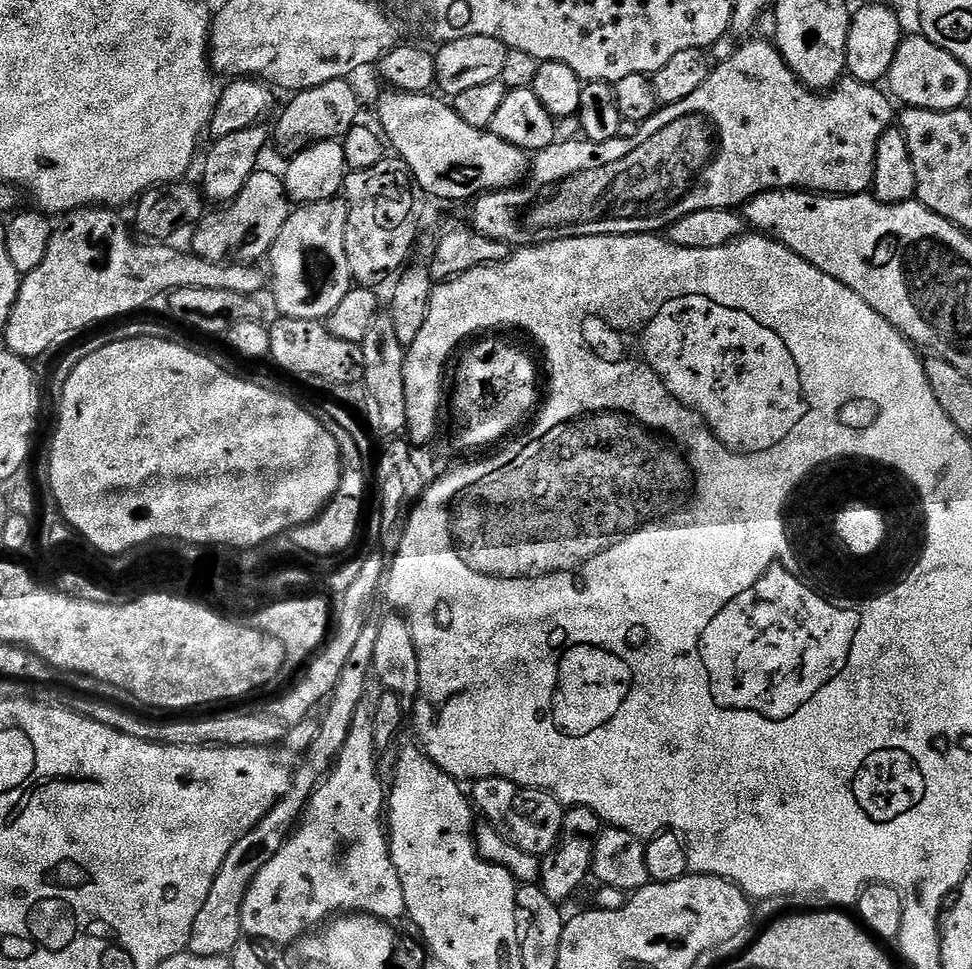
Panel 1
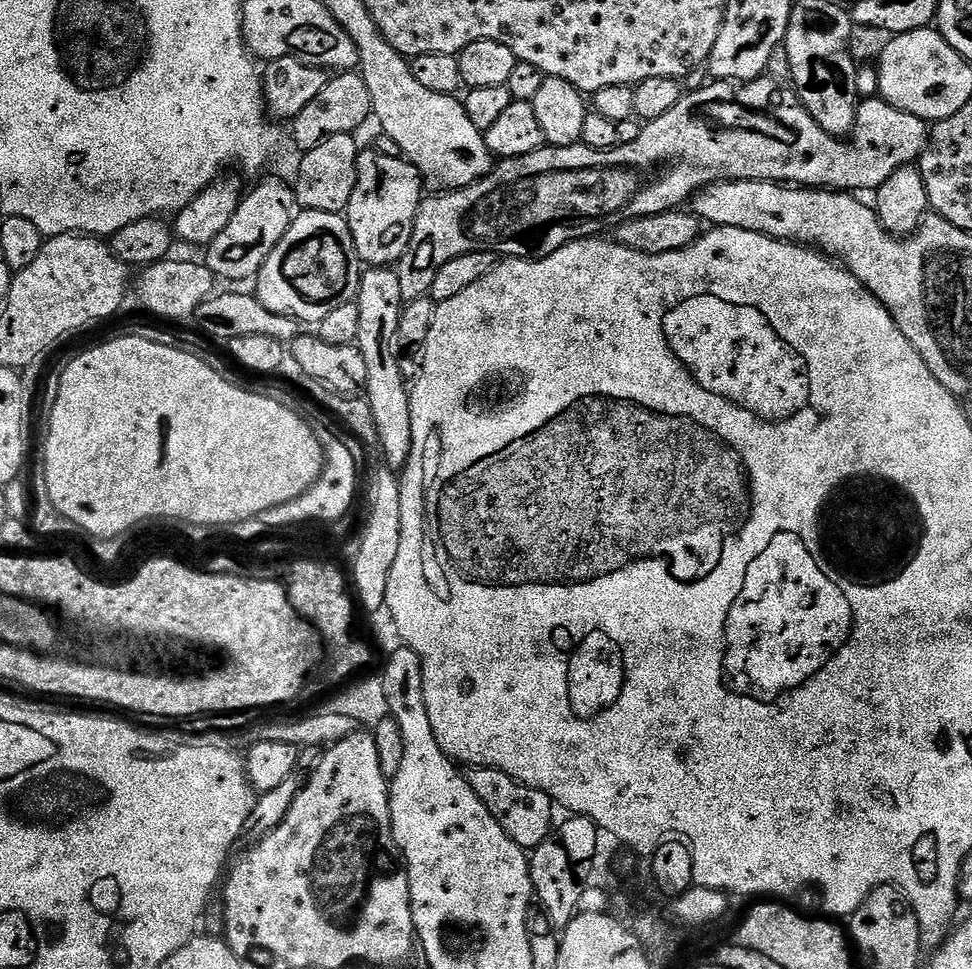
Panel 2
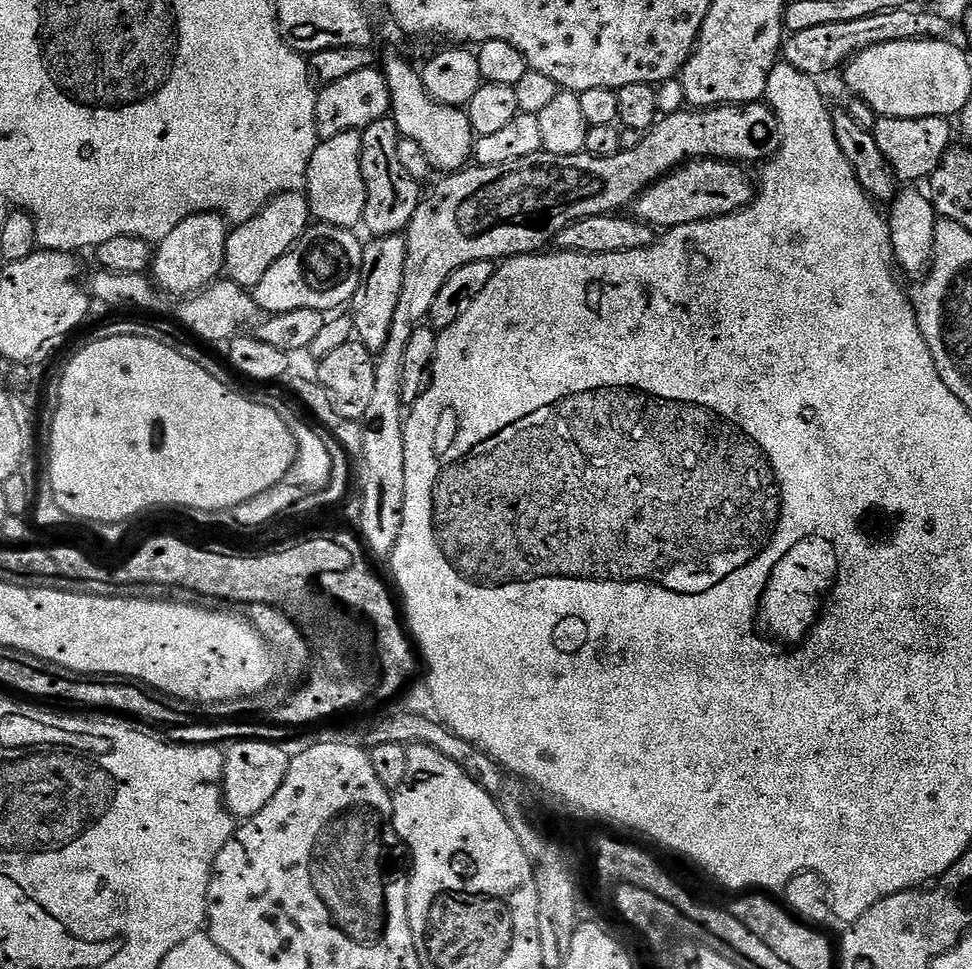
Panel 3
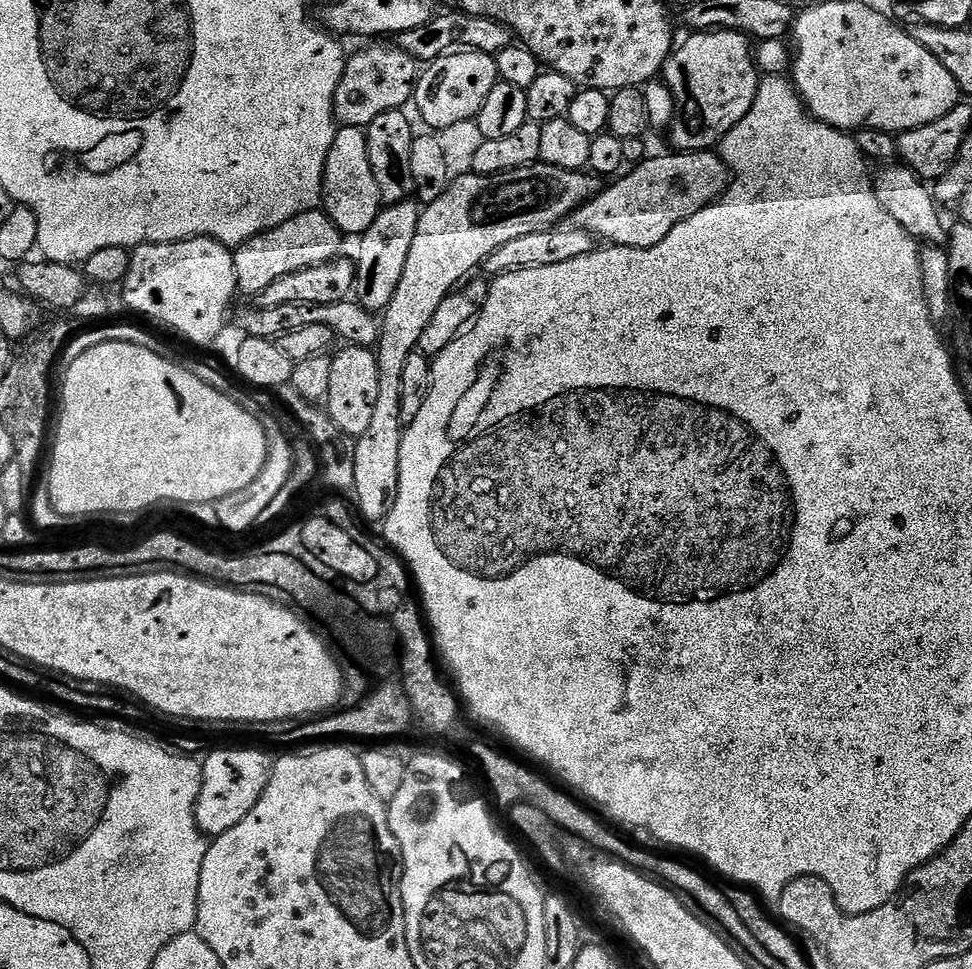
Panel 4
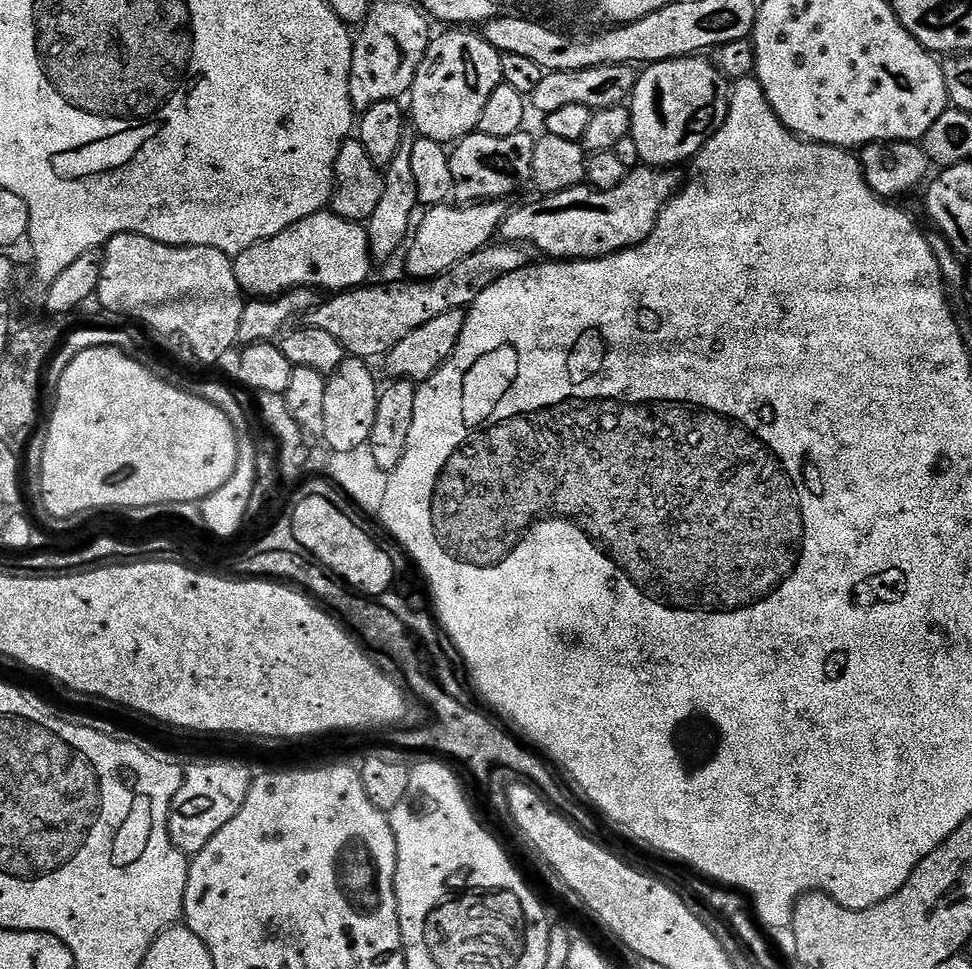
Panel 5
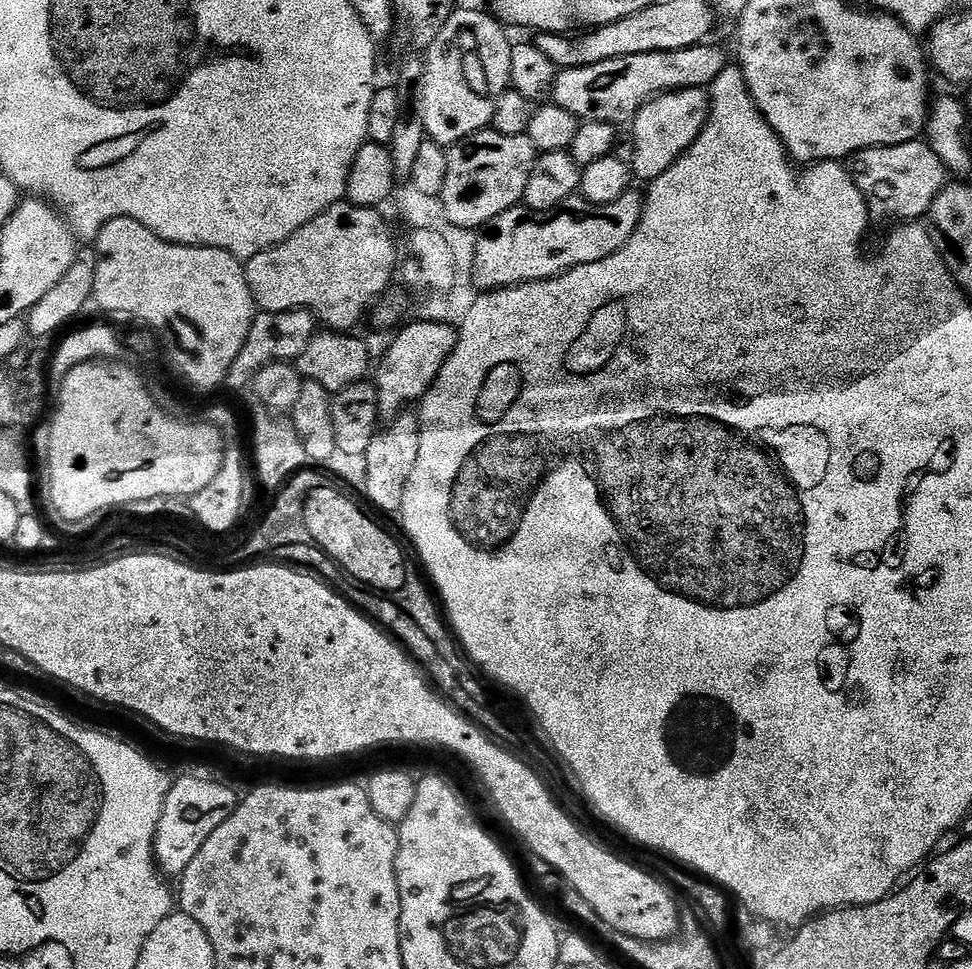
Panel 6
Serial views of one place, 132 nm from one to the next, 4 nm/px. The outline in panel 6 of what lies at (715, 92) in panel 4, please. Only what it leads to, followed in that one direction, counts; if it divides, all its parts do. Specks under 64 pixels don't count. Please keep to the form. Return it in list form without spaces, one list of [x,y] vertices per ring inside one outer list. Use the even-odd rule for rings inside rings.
[[[703,88],[666,92],[643,104],[630,124],[630,139],[636,147],[631,163],[635,179],[643,182],[657,180],[697,140],[700,131],[708,124],[709,111],[710,96]]]

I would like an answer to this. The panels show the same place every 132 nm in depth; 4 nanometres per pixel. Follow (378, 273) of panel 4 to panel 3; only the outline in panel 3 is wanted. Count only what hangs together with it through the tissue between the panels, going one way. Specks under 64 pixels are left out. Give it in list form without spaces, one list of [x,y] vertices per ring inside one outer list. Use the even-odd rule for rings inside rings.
[[[403,235],[378,236],[364,244],[362,270],[358,290],[350,305],[355,339],[361,340],[373,354],[379,354],[390,336],[390,322],[394,322],[394,306],[402,295],[402,278],[406,274],[407,239]]]

